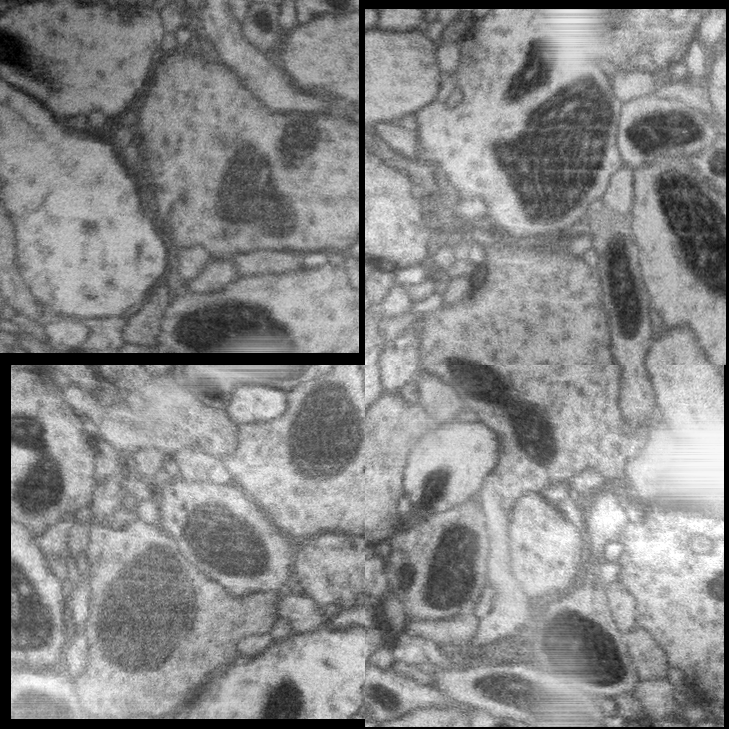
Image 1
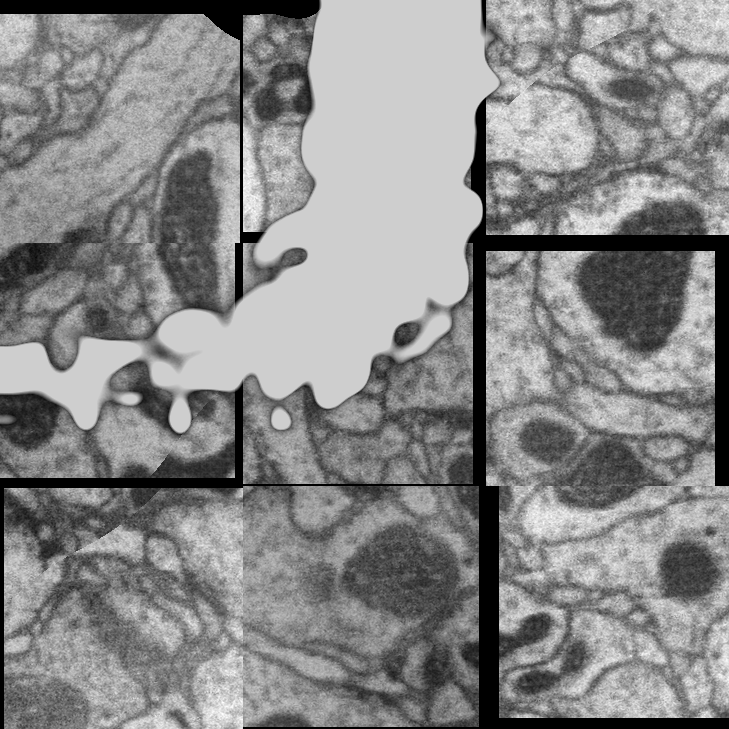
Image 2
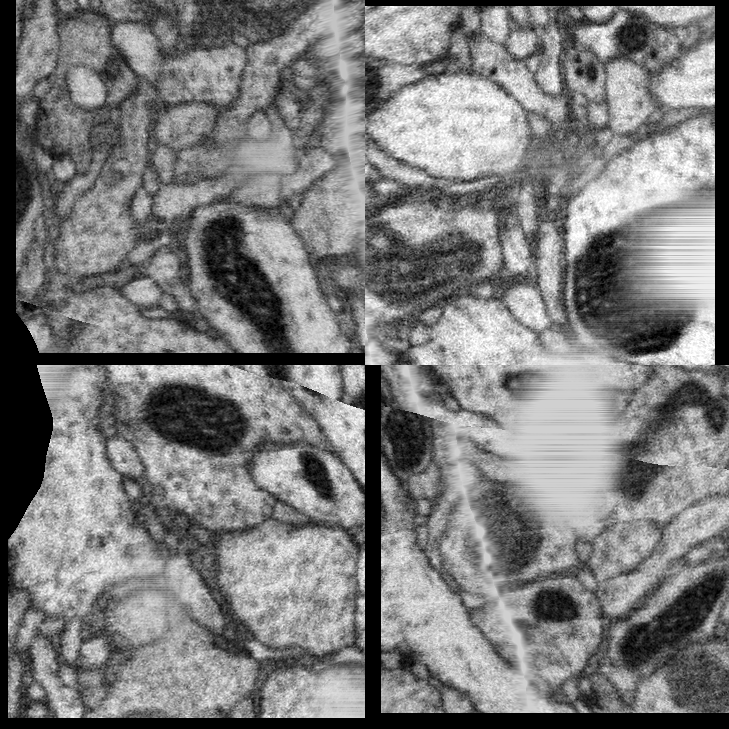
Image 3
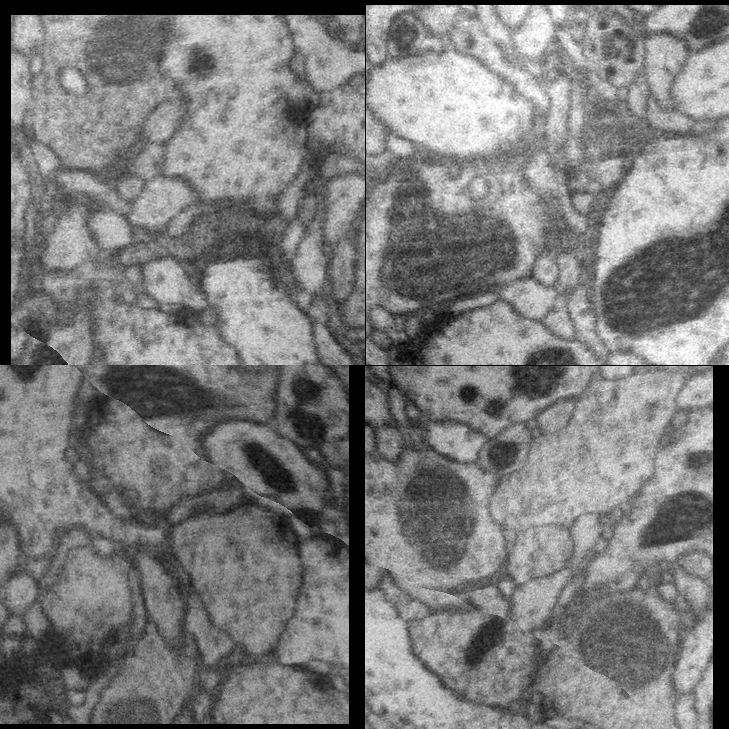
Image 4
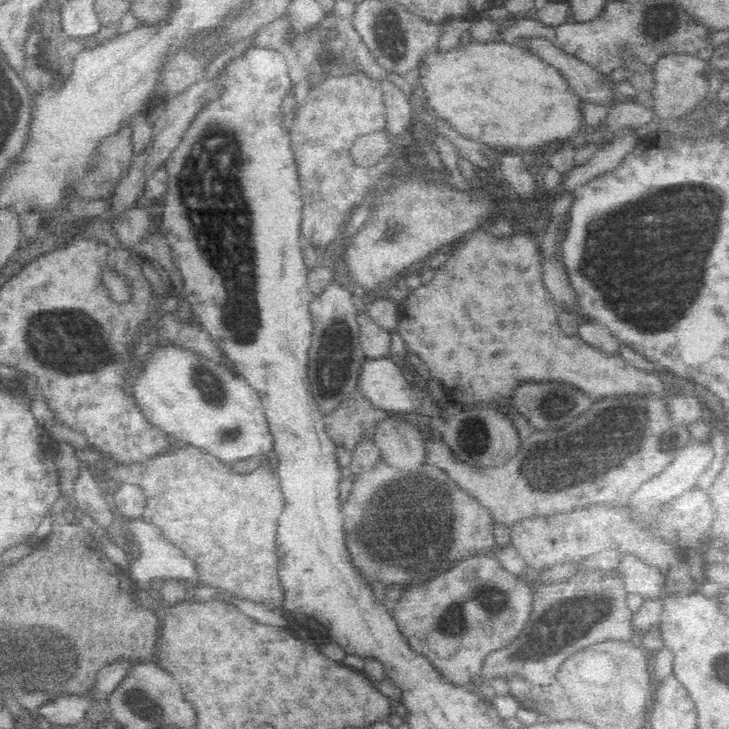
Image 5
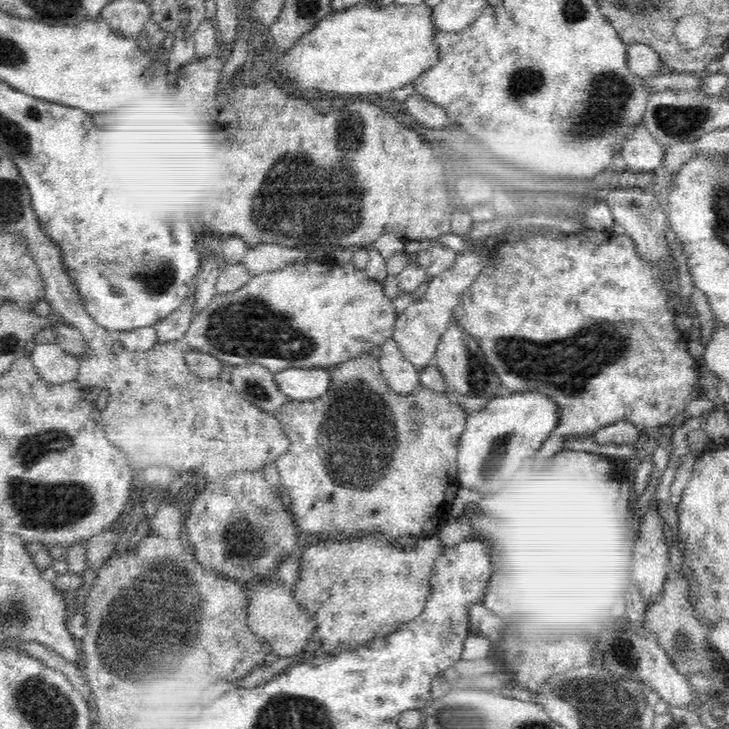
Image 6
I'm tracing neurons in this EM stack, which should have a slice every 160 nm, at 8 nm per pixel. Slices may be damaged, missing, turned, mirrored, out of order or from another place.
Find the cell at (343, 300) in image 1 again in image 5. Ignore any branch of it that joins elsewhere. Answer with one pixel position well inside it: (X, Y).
(485, 324)

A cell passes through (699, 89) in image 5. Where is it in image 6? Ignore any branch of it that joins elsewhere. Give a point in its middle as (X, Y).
(123, 15)

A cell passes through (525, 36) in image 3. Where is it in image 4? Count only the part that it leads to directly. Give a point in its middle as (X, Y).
(534, 38)

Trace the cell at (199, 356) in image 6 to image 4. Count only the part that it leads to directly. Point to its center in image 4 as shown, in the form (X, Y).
(556, 417)

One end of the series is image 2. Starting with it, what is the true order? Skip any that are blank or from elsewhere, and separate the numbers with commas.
2, 5, 3, 4, 6, 1

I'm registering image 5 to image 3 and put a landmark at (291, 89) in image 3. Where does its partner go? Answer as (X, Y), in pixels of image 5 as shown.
(303, 18)

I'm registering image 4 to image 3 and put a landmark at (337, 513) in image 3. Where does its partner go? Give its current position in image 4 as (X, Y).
(259, 469)

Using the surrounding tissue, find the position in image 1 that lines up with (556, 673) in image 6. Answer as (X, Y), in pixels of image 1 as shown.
(503, 675)

